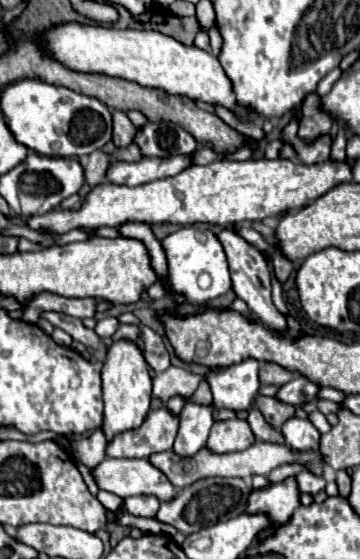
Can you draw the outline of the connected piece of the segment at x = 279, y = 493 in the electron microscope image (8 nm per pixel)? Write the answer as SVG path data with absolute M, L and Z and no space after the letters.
M287 478L281 484L271 484L267 490L253 490L247 512L267 512L271 518L271 526L259 534L259 540L265 540L275 524L285 524L297 506L299 490L295 478Z

